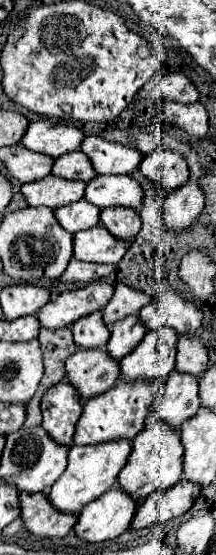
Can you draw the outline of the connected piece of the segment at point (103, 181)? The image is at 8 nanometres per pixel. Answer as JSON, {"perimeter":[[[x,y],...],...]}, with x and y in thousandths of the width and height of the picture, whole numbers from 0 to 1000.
{"perimeter":[[[454,315],[398,333],[389,359],[426,369],[491,373],[620,373],[657,369],[657,337],[611,315]]]}

